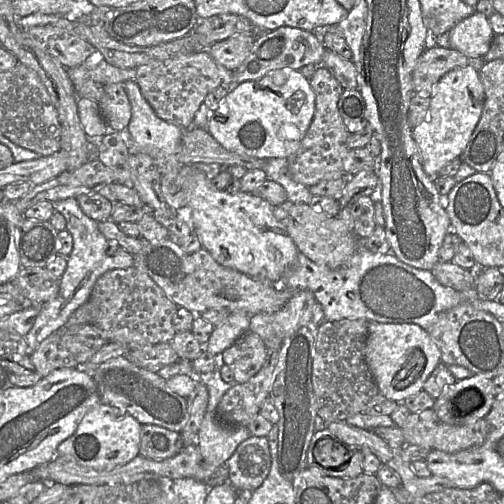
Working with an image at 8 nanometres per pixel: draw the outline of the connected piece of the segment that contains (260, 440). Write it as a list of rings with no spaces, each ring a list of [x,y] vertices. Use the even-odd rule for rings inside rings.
[[[251,435],[239,444],[225,466],[228,469],[228,482],[238,492],[253,493],[262,485],[270,472],[268,438]]]

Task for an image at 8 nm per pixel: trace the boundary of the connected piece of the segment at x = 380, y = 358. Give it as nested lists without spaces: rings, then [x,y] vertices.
[[[367,322],[365,361],[380,390],[397,403],[423,389],[423,384],[441,361],[441,352],[429,332],[412,323]]]

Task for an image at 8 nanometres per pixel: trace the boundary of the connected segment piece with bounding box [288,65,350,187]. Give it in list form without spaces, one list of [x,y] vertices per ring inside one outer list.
[[[322,65],[317,67],[309,82],[315,93],[314,116],[297,151],[288,158],[288,172],[291,178],[307,187],[348,175],[344,170],[343,160],[350,150],[347,146],[350,132],[345,127],[338,110],[338,101],[344,88]]]

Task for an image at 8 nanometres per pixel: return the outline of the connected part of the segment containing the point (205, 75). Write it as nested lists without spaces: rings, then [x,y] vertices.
[[[208,50],[183,53],[138,66],[134,70],[134,80],[155,114],[182,129],[194,127],[195,114],[209,92],[217,87],[232,90],[237,85],[233,81],[233,71],[217,63]]]

